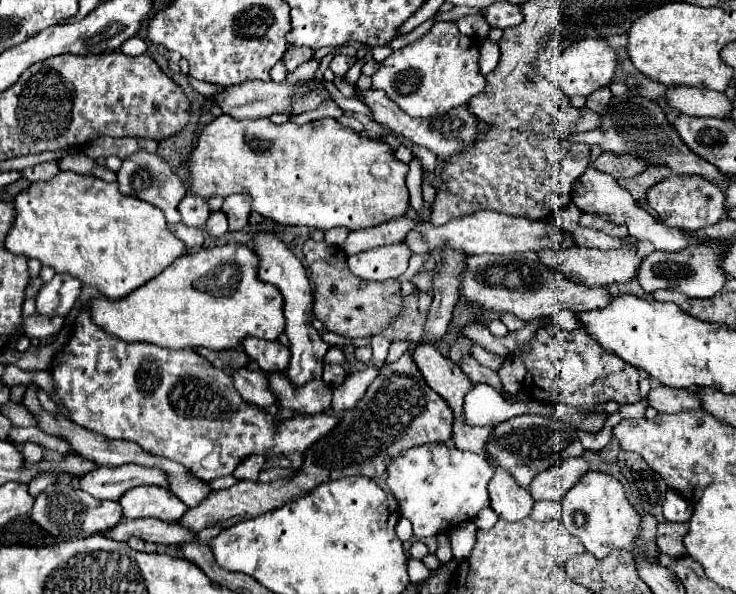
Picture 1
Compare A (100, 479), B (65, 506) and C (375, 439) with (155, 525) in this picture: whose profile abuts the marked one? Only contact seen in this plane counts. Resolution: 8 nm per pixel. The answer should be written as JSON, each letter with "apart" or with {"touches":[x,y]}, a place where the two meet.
{"A":"apart","B":{"touches":[113,526]},"C":{"touches":[186,528]}}

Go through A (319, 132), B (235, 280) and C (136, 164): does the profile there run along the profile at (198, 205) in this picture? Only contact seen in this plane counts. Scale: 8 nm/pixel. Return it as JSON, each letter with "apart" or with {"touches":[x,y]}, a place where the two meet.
{"A":{"touches":[198,194]},"B":"apart","C":{"touches":[178,205]}}

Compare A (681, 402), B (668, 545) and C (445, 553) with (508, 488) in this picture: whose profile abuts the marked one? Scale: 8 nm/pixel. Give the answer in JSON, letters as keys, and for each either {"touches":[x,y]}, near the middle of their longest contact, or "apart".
{"A":"apart","B":"apart","C":"apart"}

